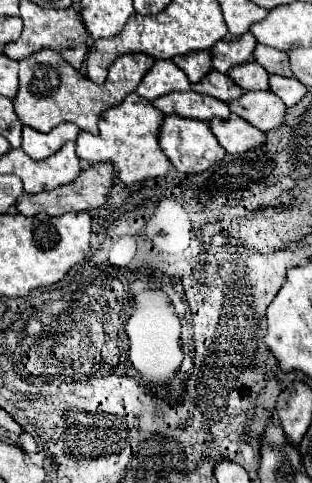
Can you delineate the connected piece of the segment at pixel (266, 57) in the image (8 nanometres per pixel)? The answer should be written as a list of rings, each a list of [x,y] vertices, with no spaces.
[[[256,45],[252,55],[254,55],[254,61],[260,63],[268,73],[292,77],[290,63],[288,63],[288,57],[286,57],[284,51],[278,51],[278,49],[272,49],[272,47],[266,47],[266,45]]]

